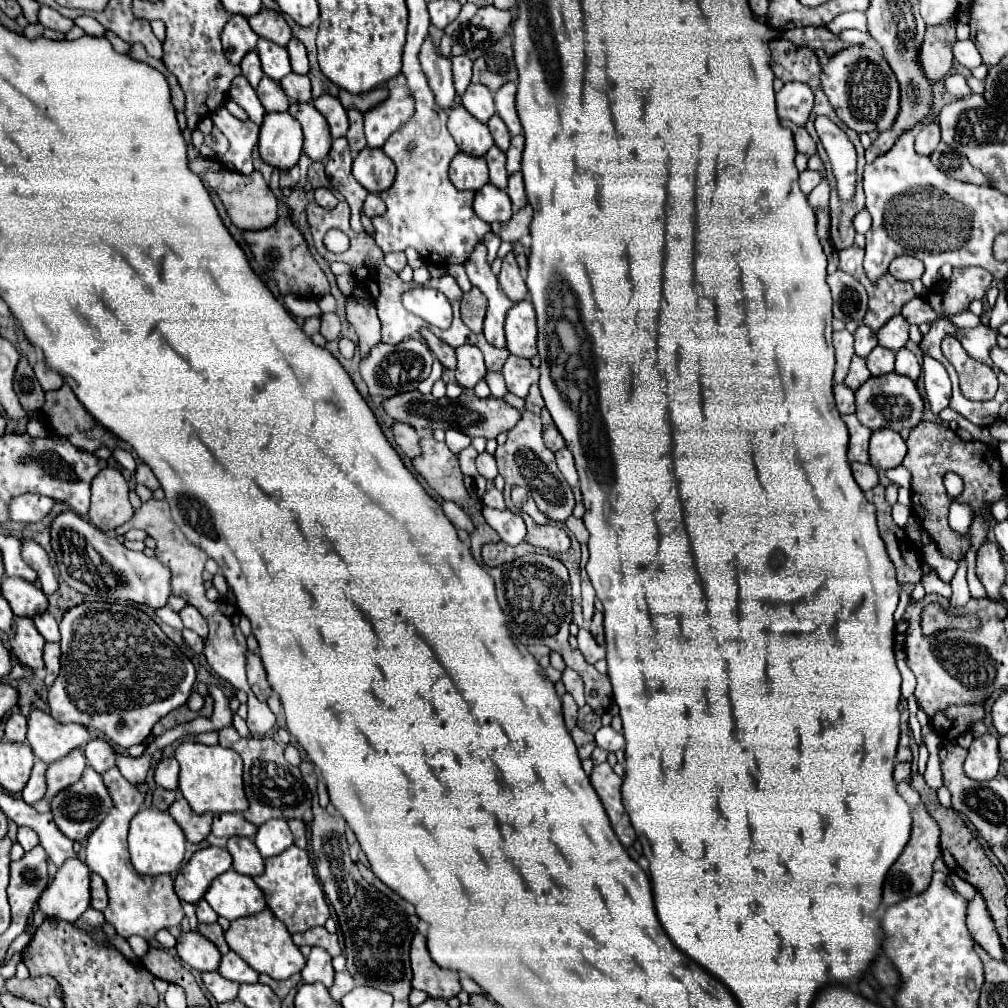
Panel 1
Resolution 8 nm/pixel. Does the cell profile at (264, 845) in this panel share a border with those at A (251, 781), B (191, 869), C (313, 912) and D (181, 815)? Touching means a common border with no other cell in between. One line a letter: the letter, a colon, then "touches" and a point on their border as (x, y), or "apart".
A: touches (273, 818)
B: apart
C: touches (279, 853)
D: apart

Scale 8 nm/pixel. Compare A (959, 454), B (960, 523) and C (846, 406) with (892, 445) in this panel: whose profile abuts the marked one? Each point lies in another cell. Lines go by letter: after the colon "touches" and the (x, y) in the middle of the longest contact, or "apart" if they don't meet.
A: touches (905, 451)
B: apart
C: apart

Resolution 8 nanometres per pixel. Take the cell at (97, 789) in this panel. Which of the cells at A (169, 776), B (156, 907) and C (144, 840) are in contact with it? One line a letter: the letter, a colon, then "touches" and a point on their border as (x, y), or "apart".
A: apart
B: touches (108, 810)
C: apart

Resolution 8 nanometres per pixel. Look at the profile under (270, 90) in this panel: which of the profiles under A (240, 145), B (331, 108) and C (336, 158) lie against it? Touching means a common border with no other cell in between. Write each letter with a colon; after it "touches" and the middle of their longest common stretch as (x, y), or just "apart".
A: apart
B: apart
C: apart

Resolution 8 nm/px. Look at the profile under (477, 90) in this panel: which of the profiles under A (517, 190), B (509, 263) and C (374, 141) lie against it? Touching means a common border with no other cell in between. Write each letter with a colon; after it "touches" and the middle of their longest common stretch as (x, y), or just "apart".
A: apart
B: apart
C: apart

